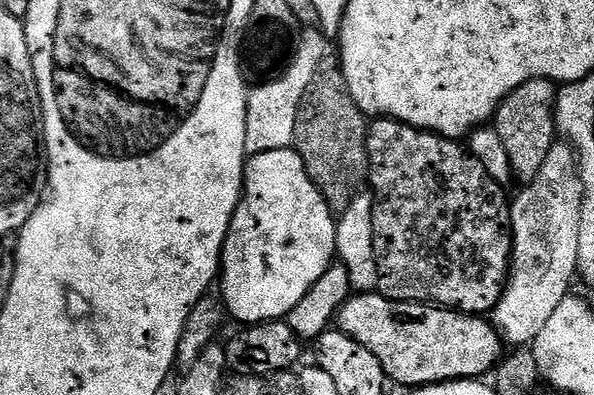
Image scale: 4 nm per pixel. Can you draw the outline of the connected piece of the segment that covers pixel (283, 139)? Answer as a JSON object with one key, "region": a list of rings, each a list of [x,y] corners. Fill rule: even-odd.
{"region":[[[304,27],[300,31],[293,59],[285,72],[268,84],[256,85],[248,93],[247,135],[244,139],[246,155],[285,149],[292,145],[298,108],[307,86],[317,73],[319,63],[327,58],[327,45],[328,39],[318,27]]]}

